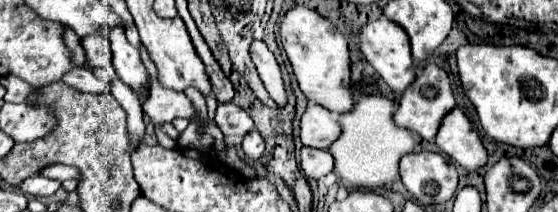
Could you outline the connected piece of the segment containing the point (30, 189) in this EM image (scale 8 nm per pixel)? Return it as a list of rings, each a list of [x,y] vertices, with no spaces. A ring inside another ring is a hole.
[[[31,176],[29,180],[23,180],[19,184],[19,190],[31,196],[53,196],[59,190],[59,182],[43,176]]]

